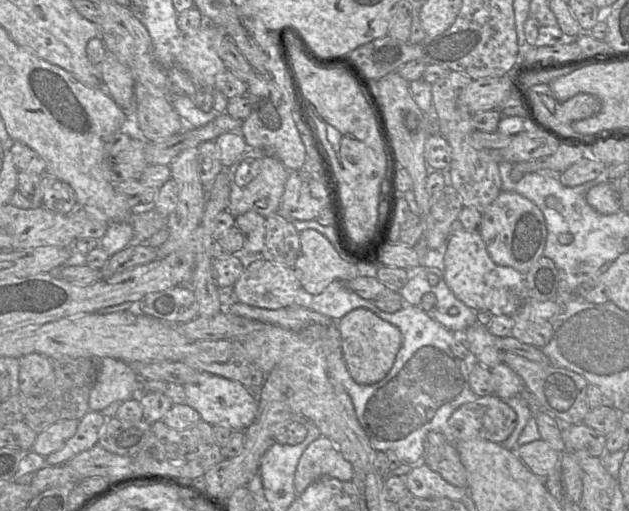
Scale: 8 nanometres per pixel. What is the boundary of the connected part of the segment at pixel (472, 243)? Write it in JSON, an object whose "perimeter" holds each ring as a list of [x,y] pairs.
{"perimeter":[[[477,231],[451,232],[444,243],[443,279],[457,299],[475,311],[490,311],[494,316],[512,316],[528,300],[555,301],[560,272],[554,262],[542,256],[526,273],[495,264]]]}

